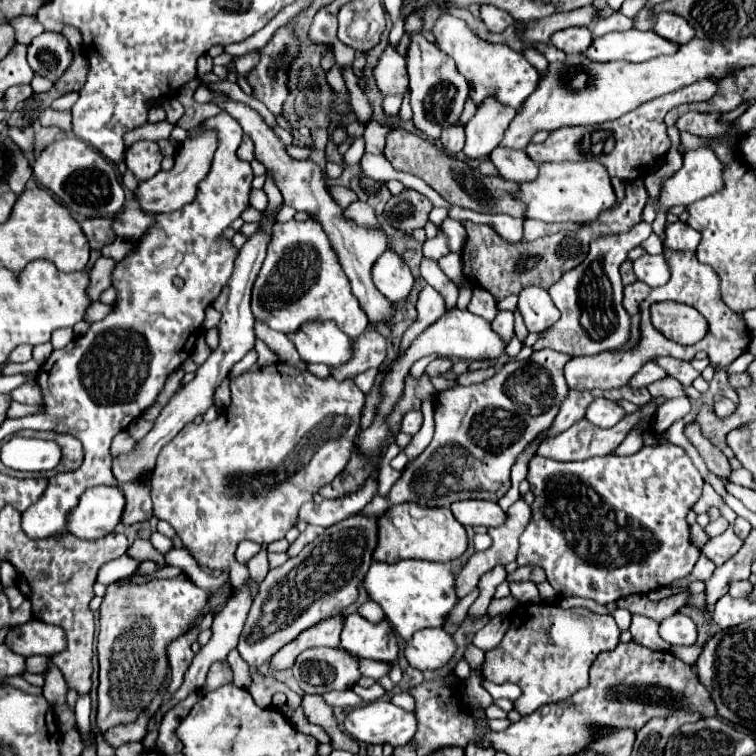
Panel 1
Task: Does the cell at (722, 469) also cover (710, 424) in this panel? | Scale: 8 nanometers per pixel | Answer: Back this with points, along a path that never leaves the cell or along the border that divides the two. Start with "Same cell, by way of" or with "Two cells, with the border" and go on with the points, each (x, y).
Two cells, with the border (695, 421), (700, 426), (701, 432), (712, 442), (712, 445), (714, 447), (717, 447), (729, 460)

